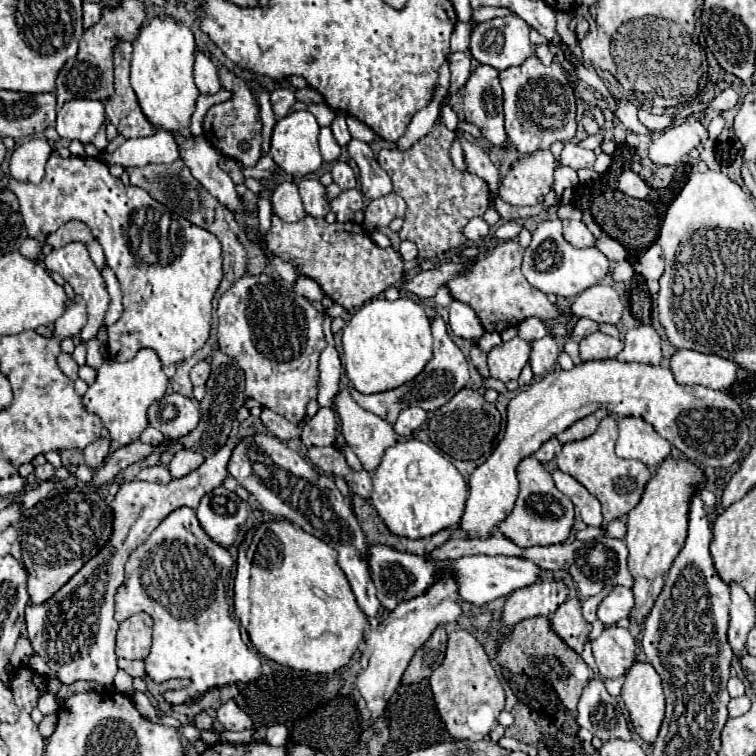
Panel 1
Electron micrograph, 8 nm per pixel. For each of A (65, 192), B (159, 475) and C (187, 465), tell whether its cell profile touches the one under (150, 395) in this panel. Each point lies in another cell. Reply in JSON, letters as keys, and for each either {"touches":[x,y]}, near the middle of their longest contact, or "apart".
{"A":{"touches":[136,354]},"B":"apart","C":"apart"}

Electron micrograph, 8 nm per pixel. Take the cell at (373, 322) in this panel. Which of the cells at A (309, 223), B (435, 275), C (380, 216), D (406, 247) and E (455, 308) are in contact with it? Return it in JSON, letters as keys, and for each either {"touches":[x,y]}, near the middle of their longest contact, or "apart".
{"A":{"touches":[368,300]},"B":{"touches":[413,297]},"C":"apart","D":"apart","E":"apart"}

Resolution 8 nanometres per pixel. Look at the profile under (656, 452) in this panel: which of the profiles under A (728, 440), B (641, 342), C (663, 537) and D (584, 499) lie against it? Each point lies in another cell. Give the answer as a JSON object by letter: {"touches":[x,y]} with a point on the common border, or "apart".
{"A":{"touches":[650,425]},"B":"apart","C":{"touches":[661,463]},"D":"apart"}

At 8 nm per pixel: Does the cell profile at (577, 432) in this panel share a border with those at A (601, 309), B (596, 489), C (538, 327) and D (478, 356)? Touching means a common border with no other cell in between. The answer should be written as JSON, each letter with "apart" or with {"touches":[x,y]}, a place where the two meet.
{"A":"apart","B":{"touches":[587,435]},"C":"apart","D":"apart"}

